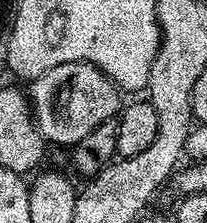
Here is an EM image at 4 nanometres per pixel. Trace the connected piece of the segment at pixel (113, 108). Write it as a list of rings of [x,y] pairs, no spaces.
[[[87,61],[60,63],[60,67],[52,67],[44,71],[44,75],[33,78],[29,85],[28,100],[34,115],[34,125],[43,141],[51,146],[73,147],[80,143],[80,139],[84,139],[84,135],[100,127],[100,123],[115,120],[124,105],[124,101],[118,98],[118,86]]]

